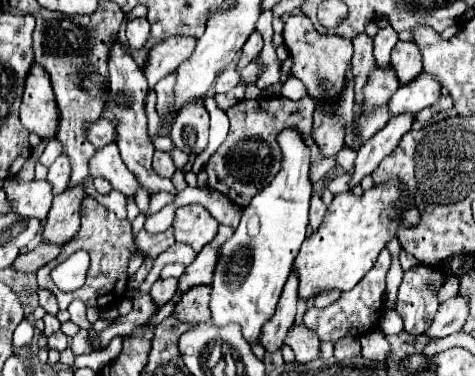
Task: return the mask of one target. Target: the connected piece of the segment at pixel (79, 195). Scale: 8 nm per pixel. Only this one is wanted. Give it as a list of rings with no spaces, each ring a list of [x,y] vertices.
[[[84,183],[56,195],[42,237],[52,243],[64,243],[68,237],[72,239],[80,229],[80,205],[86,197],[88,193],[84,189]]]

